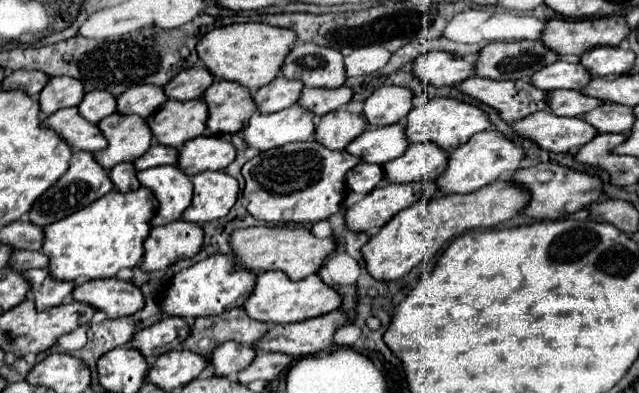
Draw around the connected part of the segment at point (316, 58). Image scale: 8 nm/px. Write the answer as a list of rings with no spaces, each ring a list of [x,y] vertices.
[[[294,45],[280,69],[288,79],[302,81],[306,87],[336,89],[346,81],[344,57],[336,49],[318,45]]]

